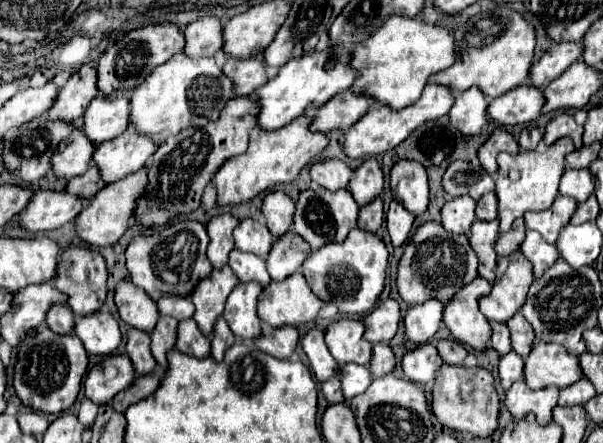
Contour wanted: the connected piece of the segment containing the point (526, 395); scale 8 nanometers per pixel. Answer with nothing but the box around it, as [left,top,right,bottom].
[505,379,559,425]

